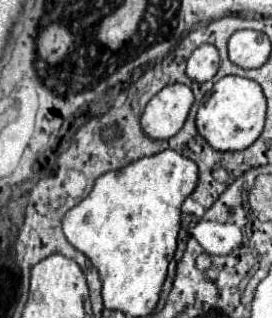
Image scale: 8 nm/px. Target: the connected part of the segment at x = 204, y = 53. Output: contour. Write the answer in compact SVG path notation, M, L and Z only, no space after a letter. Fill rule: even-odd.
M200 45L188 59L186 65L186 75L190 81L196 83L204 83L210 81L220 65L220 57L218 57L218 49L214 45Z

